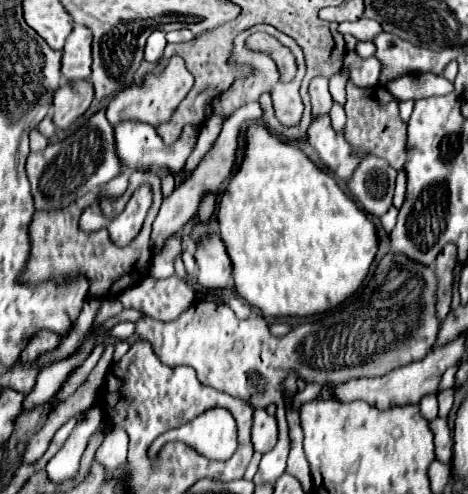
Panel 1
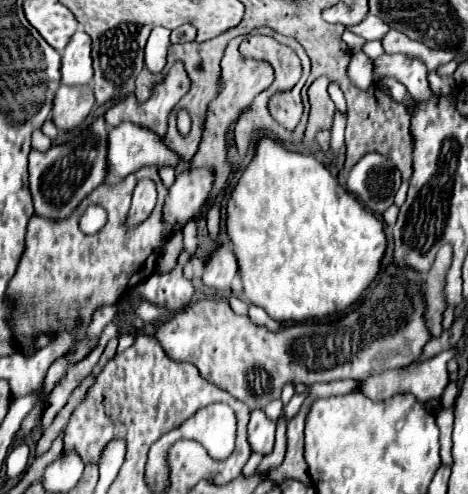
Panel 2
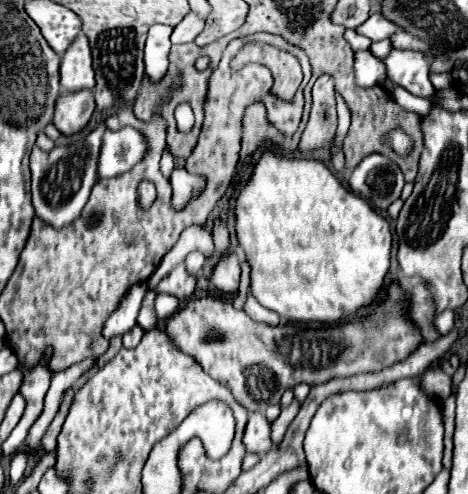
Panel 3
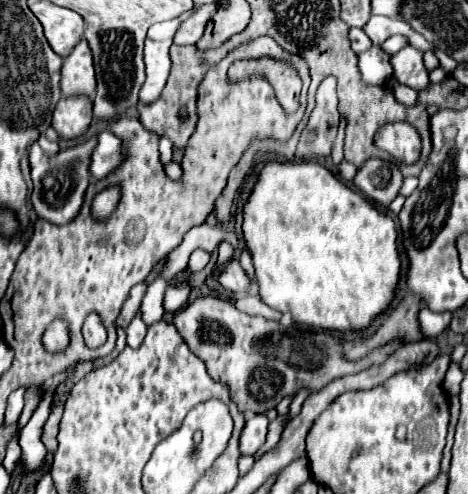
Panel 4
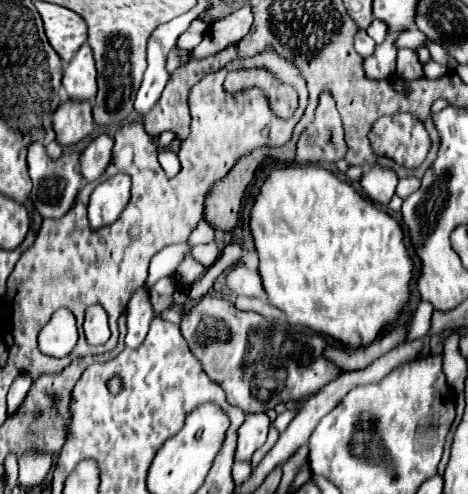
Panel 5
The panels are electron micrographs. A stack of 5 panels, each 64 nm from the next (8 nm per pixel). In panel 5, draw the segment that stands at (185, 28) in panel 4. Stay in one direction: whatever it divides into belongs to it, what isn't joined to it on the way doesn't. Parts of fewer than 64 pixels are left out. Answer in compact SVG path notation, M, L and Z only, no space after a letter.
M194 20L192 24L190 24L190 28L180 36L180 40L178 40L178 46L182 46L182 48L186 48L186 50L192 50L202 38L204 38L204 32L206 32L206 22L202 22L202 20Z

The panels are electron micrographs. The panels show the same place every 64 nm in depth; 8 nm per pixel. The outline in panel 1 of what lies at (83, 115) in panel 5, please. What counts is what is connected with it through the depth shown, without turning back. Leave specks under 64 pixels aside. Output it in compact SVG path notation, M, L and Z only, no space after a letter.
M88 80L72 82L70 86L60 86L54 92L54 124L62 130L70 128L92 104L94 92Z

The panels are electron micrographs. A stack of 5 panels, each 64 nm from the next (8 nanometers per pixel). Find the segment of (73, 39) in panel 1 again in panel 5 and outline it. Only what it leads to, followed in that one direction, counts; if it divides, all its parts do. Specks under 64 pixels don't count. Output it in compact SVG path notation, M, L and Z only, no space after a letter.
M82 44L76 56L68 62L64 68L62 86L70 100L86 100L94 102L96 98L96 66L92 58L92 48L88 44Z

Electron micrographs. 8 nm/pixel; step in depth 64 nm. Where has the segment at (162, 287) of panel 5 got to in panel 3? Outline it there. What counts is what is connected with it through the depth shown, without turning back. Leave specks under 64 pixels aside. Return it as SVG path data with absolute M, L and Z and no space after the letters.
M147 291L137 317L137 324L143 330L148 331L157 324L157 316L154 310L154 302L157 295L153 291Z

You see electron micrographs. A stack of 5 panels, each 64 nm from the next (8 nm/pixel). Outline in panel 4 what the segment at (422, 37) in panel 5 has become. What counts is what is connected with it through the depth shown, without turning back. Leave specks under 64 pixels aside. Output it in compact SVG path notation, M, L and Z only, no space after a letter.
M390 36L382 46L384 46L390 54L394 54L394 52L402 50L404 46L408 46L408 38L406 38L406 36Z

